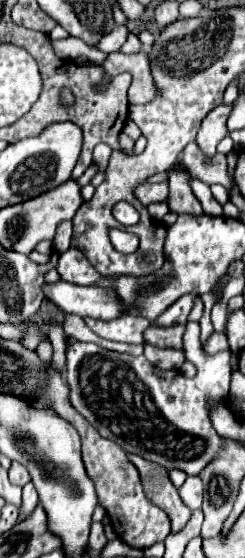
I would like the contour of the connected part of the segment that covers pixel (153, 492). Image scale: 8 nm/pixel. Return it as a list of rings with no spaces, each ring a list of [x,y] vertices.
[[[128,456],[128,458],[142,476],[142,486],[144,486],[148,500],[170,516],[172,532],[180,532],[188,524],[192,512],[180,500],[174,484],[168,482],[168,472],[164,468],[160,468],[158,464],[152,464],[140,456]]]

